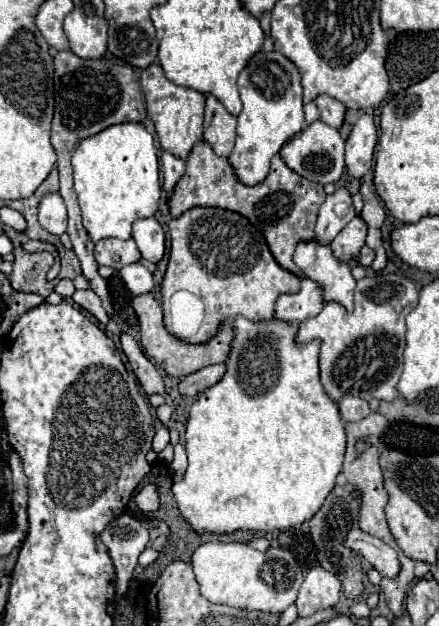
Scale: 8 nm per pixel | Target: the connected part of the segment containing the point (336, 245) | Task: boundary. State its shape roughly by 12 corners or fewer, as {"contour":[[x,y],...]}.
{"contour":[[356,216],[340,230],[330,248],[340,262],[358,256],[366,224]]}

